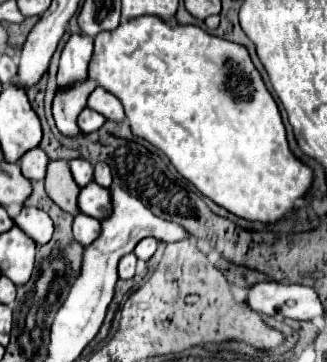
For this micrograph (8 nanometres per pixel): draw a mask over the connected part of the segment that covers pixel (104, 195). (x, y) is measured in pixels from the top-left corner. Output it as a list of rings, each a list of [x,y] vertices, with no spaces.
[[[90,182],[80,190],[78,196],[78,208],[82,214],[88,214],[96,220],[110,216],[110,190],[98,186],[96,182]]]

